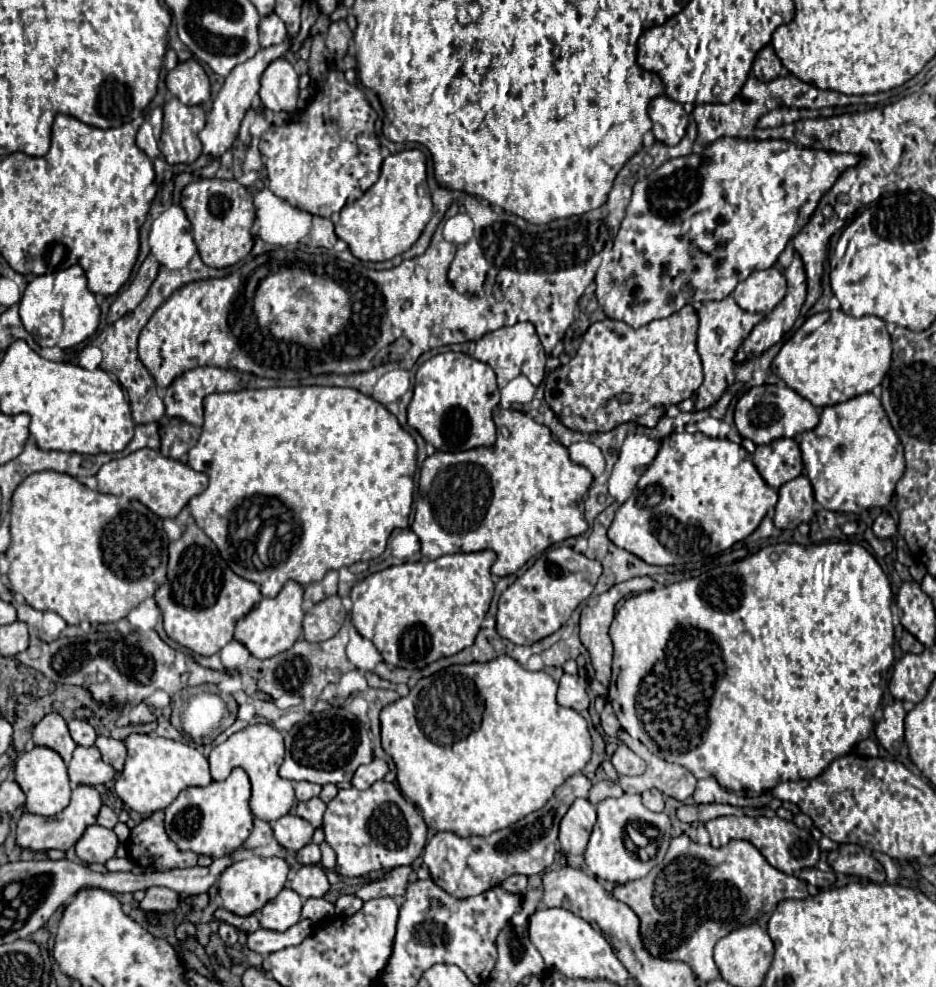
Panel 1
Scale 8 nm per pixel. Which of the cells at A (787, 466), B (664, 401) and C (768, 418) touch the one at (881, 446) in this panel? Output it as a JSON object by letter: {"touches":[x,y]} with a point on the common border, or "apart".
{"A":{"touches":[801,455]},"B":"apart","C":{"touches":[811,428]}}

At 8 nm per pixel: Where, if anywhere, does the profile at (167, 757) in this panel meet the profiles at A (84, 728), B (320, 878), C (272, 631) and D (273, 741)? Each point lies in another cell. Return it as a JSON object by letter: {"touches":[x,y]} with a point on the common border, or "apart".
{"A":"apart","B":"apart","C":"apart","D":{"touches":[209,767]}}

